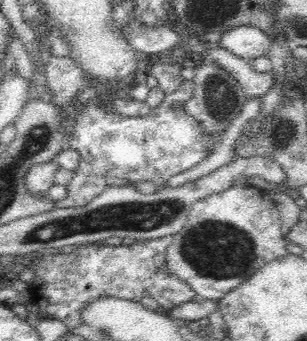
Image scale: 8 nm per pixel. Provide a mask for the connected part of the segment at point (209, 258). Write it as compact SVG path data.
M252 185L228 187L224 192L212 193L197 200L187 214L184 226L171 236L171 243L166 254L166 263L171 275L188 284L196 296L204 300L220 300L238 288L244 280L250 279L264 266L286 257L291 247L282 236L282 221L273 201L266 191Z

